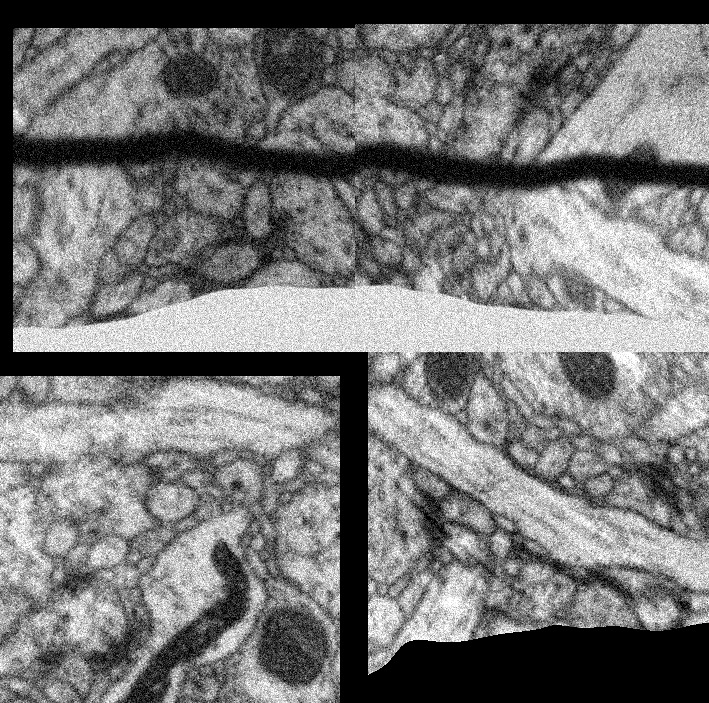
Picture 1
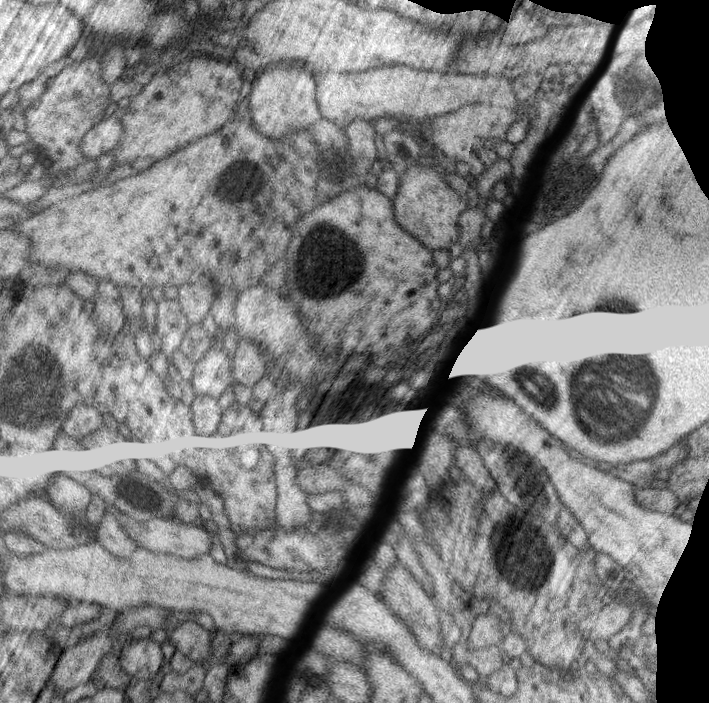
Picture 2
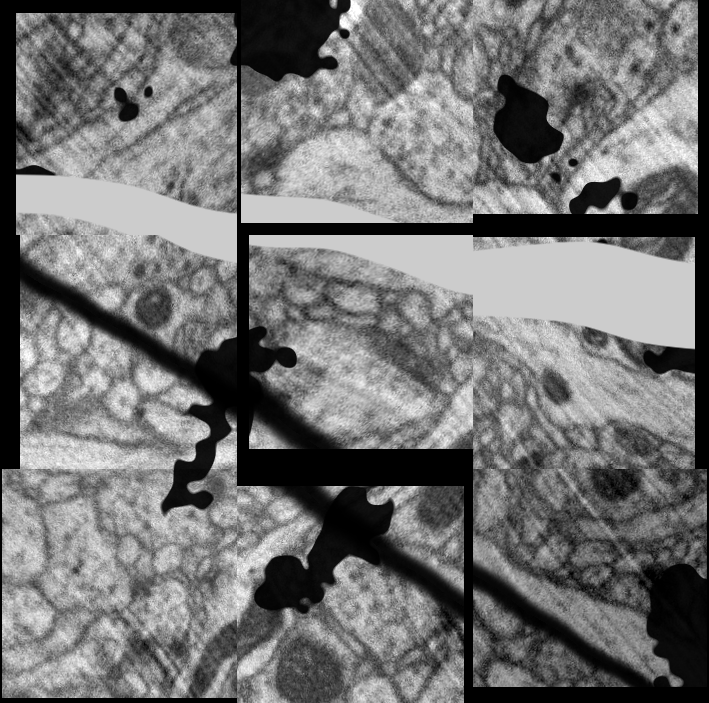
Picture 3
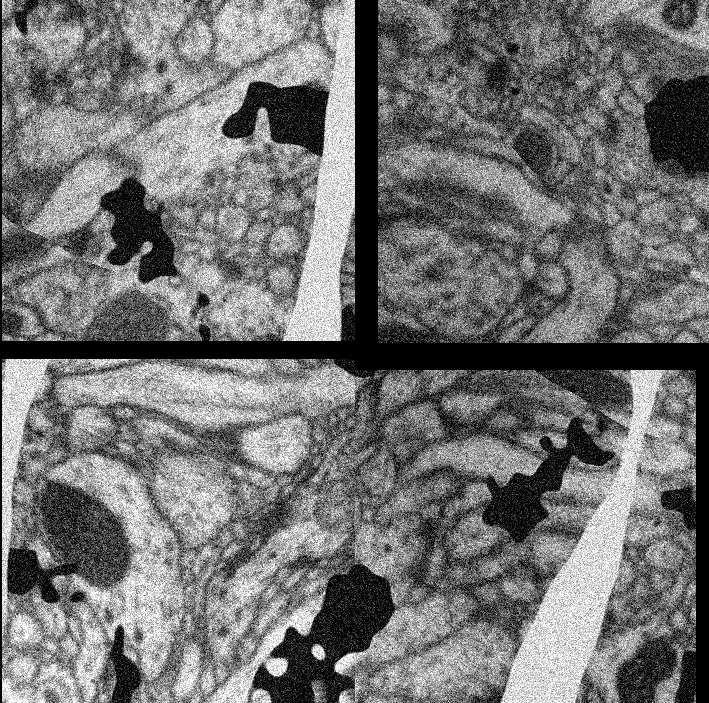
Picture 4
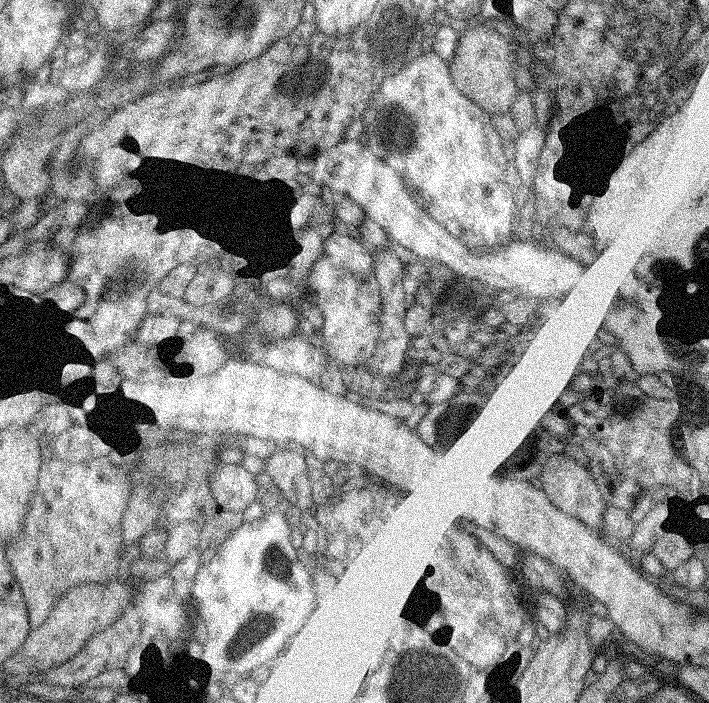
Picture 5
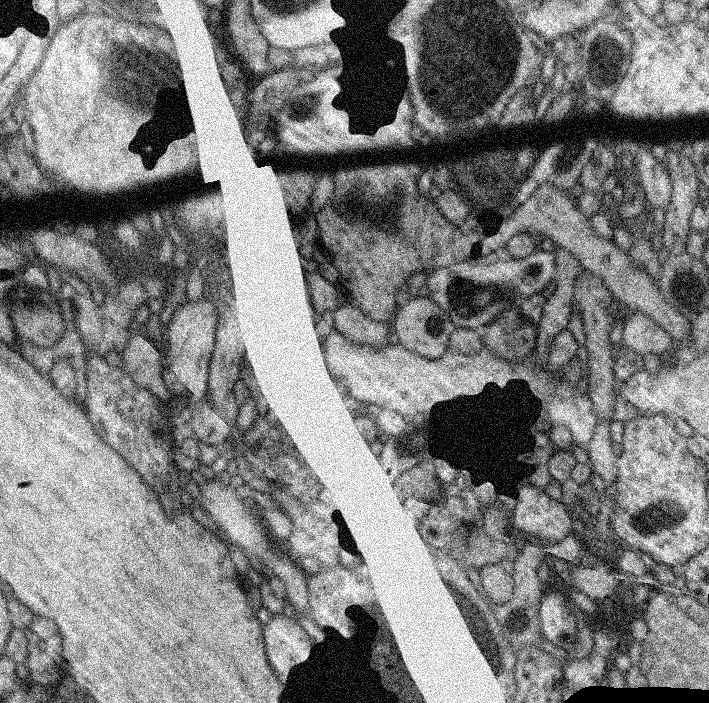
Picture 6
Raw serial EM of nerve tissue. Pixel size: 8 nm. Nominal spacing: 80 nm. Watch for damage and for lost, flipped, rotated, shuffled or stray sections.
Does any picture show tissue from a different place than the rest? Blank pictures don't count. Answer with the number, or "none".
6

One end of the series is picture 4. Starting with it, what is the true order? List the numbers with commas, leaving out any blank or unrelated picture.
4, 2, 5, 1, 3

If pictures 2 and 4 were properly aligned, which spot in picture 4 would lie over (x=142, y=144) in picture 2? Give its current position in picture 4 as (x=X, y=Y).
(x=224, y=55)

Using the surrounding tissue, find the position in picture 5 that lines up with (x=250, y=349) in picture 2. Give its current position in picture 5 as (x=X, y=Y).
(x=344, y=191)

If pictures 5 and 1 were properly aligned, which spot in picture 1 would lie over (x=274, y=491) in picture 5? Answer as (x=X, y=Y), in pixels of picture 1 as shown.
(x=215, y=499)

